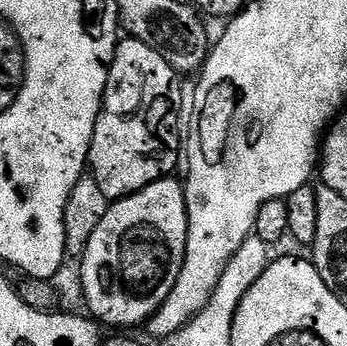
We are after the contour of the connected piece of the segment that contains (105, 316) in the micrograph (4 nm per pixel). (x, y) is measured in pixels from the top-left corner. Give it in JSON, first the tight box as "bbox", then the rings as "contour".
{"bbox":[78,176,187,327],"contour":[[[175,176],[162,178],[141,192],[108,205],[105,220],[97,224],[97,232],[89,239],[89,248],[85,248],[78,263],[79,278],[83,281],[83,298],[91,309],[90,317],[104,327],[142,327],[158,312],[161,304],[165,304],[177,284],[187,254],[187,196],[184,183],[177,179]]]}

